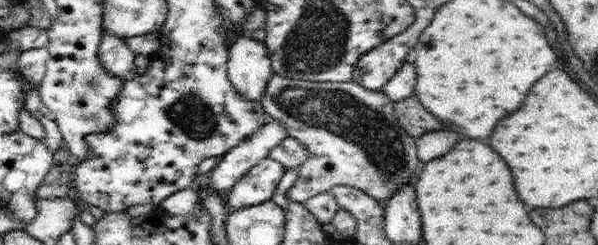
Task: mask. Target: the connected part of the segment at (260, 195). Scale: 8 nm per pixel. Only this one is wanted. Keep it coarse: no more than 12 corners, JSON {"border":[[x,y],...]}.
{"border":[[254,165],[224,197],[236,211],[271,200],[284,165]]}

